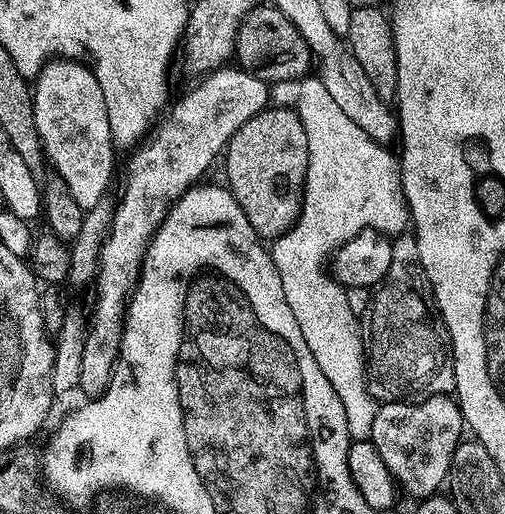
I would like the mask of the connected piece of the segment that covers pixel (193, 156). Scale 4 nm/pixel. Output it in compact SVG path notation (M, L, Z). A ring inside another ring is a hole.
M223 68L221 70L213 70L211 74L205 75L201 79L202 82L199 86L194 86L174 107L171 105L169 109L165 111L164 117L149 131L148 137L141 144L135 145L133 147L130 159L126 162L126 179L122 182L122 195L118 198L118 206L113 207L111 216L110 216L110 232L107 234L106 239L102 241L102 247L100 248L100 256L98 257L98 273L93 279L92 291L94 290L94 319L89 319L88 329L86 332L86 338L84 340L84 352L83 352L83 368L82 368L82 381L80 385L81 392L83 391L86 396L97 396L103 394L108 388L110 383L110 378L114 374L114 365L118 362L118 353L120 352L120 340L122 339L122 324L126 318L126 308L130 301L130 295L134 293L134 286L138 282L138 275L142 268L142 261L146 255L146 249L150 246L150 240L153 238L154 234L160 228L160 224L166 219L166 213L170 210L171 206L177 202L180 195L185 194L191 186L201 183L202 178L206 174L206 169L213 164L214 161L219 161L220 155L225 151L227 142L232 140L232 136L236 136L236 132L240 128L240 124L248 124L248 120L252 120L252 116L256 116L261 110L267 109L271 105L272 99L270 99L270 90L271 87L264 80L260 80L255 76L255 74L250 74L246 70L241 68Z

